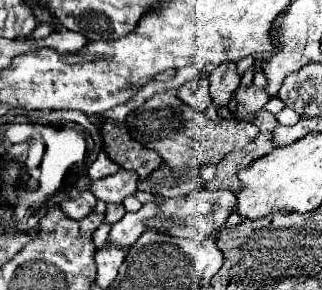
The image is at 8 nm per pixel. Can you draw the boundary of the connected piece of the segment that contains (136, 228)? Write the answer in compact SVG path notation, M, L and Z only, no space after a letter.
M158 198L150 204L144 204L138 212L126 212L122 220L118 220L108 234L108 242L112 246L118 246L122 250L130 248L142 232L146 232L146 220L158 210L158 206L164 202L164 198Z

